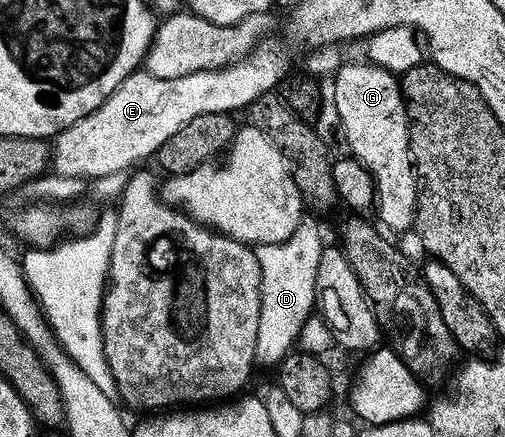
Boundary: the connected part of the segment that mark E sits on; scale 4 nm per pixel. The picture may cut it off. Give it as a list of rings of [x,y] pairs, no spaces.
[[[265,45],[256,46],[254,48],[254,50],[252,50],[250,53],[244,55],[243,58],[236,59],[234,63],[229,63],[229,64],[227,64],[226,67],[214,67],[213,69],[209,69],[208,71],[198,71],[197,73],[189,73],[185,77],[173,77],[172,79],[162,79],[161,77],[155,77],[155,76],[151,75],[146,69],[136,70],[134,73],[128,75],[127,79],[125,81],[121,81],[121,85],[119,86],[119,88],[116,91],[114,91],[114,93],[112,93],[112,95],[109,96],[109,98],[107,98],[107,100],[105,100],[105,102],[103,102],[96,109],[96,111],[94,111],[93,113],[89,113],[85,117],[81,117],[81,121],[77,121],[73,125],[69,125],[64,131],[60,131],[58,135],[54,136],[54,139],[53,139],[53,171],[54,171],[54,174],[57,174],[57,175],[64,174],[66,176],[81,177],[81,178],[87,179],[88,181],[93,181],[96,179],[100,179],[101,177],[105,177],[109,173],[117,173],[118,171],[126,172],[128,170],[127,167],[132,166],[131,168],[134,168],[136,165],[139,165],[139,164],[134,165],[134,163],[139,163],[142,161],[142,159],[149,158],[150,155],[152,158],[152,156],[154,156],[156,153],[159,152],[159,150],[161,149],[161,145],[165,145],[165,141],[169,141],[169,137],[173,137],[173,133],[177,133],[177,129],[181,129],[181,125],[189,125],[189,121],[193,121],[193,117],[201,117],[205,113],[236,113],[235,111],[241,110],[242,107],[243,107],[243,110],[250,108],[251,103],[253,101],[257,101],[257,97],[261,97],[262,95],[274,92],[276,90],[276,88],[278,88],[278,86],[279,86],[280,79],[282,79],[284,77],[284,75],[286,74],[286,71],[287,71],[287,68],[285,68],[287,59],[285,56],[283,56],[282,49],[279,47],[263,47],[263,46],[265,46]]]

